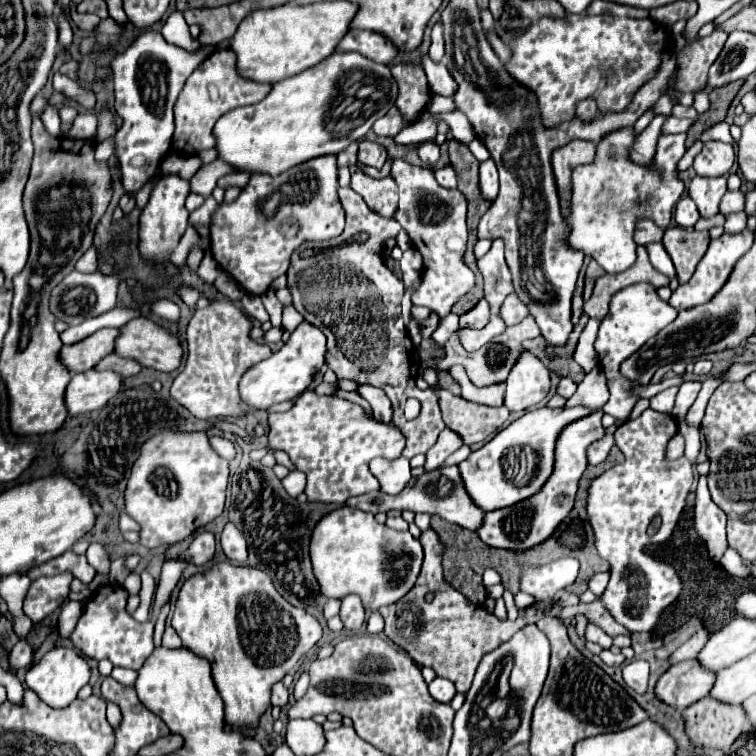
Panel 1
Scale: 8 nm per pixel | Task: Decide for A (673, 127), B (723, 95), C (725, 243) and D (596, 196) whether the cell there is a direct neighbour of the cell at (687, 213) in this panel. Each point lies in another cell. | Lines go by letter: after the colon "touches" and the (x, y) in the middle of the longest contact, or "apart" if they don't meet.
A: apart
B: apart
C: apart
D: touches (674, 206)

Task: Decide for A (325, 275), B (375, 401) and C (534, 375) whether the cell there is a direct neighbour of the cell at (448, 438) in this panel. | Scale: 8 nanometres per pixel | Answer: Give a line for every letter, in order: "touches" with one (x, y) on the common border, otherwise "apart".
A: touches (435, 442)
B: apart
C: apart

